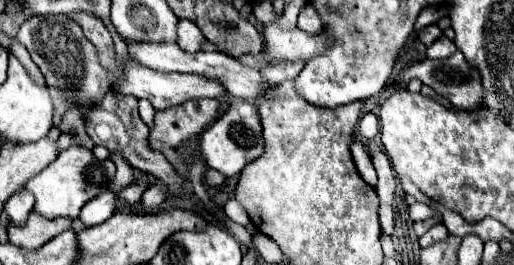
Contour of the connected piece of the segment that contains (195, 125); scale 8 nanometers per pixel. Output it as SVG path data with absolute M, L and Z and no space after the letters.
M218 98L188 100L186 104L156 112L154 130L150 132L150 144L156 150L160 150L160 144L170 144L172 148L178 148L192 136L202 134L218 116Z

